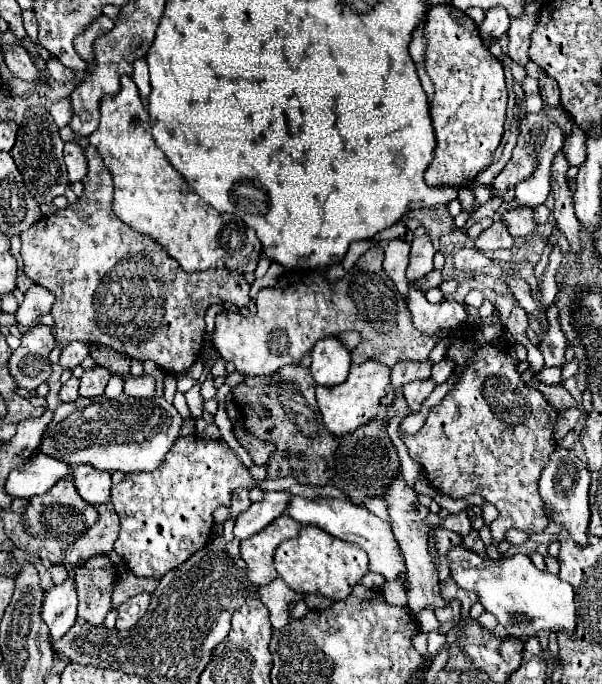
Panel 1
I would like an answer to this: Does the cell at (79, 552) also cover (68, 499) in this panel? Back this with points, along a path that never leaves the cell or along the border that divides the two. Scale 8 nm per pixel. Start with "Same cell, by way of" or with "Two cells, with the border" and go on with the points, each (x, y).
Two cells, with the border (71, 543), (74, 543), (79, 537), (82, 537), (83, 533), (86, 533), (88, 531), (88, 528), (91, 528), (98, 521), (99, 514), (97, 507)

